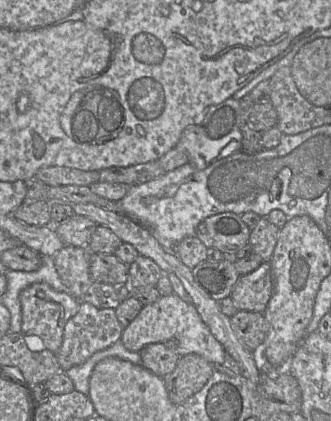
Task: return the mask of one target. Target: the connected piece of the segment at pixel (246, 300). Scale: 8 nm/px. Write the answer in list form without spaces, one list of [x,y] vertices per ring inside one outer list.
[[[263,262],[256,270],[239,277],[230,296],[239,310],[264,313],[272,293],[271,265]]]

